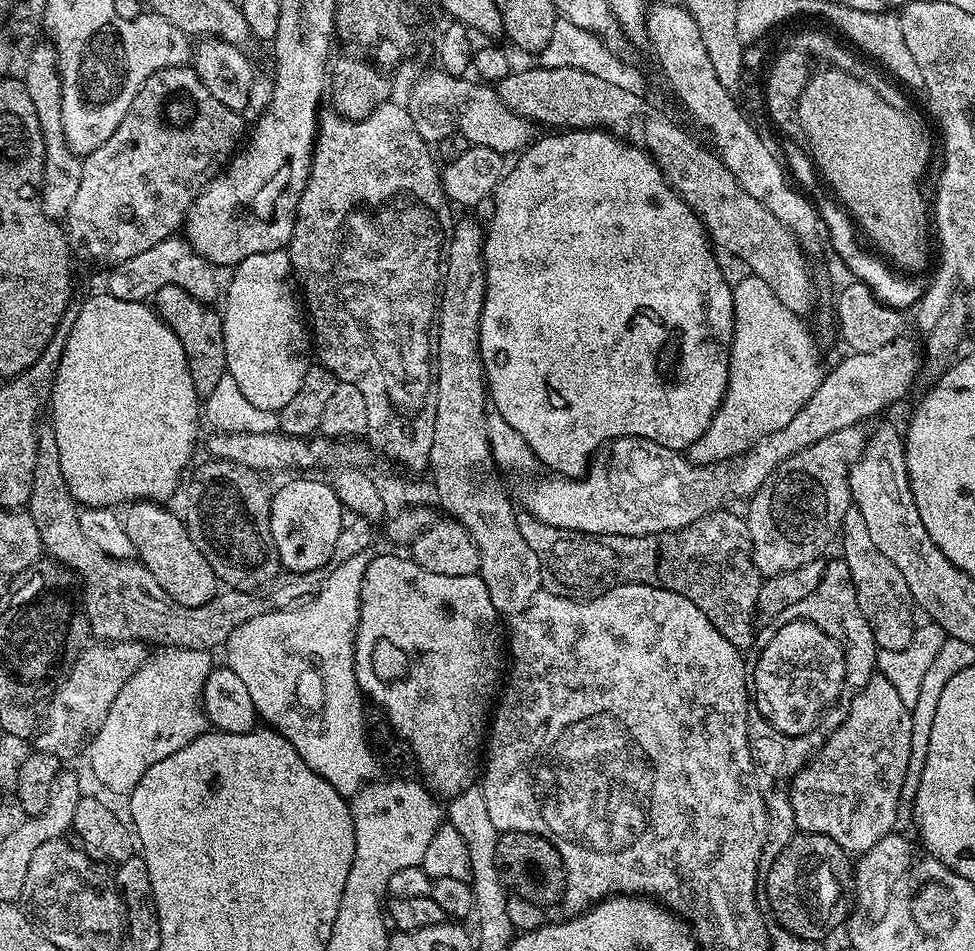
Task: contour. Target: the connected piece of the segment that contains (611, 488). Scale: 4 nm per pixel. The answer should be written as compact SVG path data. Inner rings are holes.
M901 338L882 346L873 352L852 352L837 368L823 373L818 390L804 403L804 408L790 418L782 426L782 430L774 430L774 434L766 434L752 449L735 462L718 464L693 464L683 451L667 448L645 436L620 436L616 440L608 440L600 445L593 455L585 473L579 478L569 478L564 474L549 475L549 480L536 480L524 493L520 500L523 511L537 516L550 526L558 526L579 532L592 534L622 534L623 536L645 536L658 532L669 532L690 526L698 522L698 518L709 516L712 512L723 509L727 500L740 500L753 496L770 478L770 474L783 460L814 446L814 442L822 442L822 438L831 436L838 430L855 428L863 425L867 416L883 410L887 404L896 404L912 388L916 376L922 372L922 356L916 344L907 338Z

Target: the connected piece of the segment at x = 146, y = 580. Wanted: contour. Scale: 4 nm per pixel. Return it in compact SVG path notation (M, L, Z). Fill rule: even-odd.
M48 422L41 423L36 430L34 486L30 486L26 511L30 518L34 518L34 526L38 526L41 549L65 567L80 568L84 572L85 579L88 579L89 616L96 632L105 642L139 640L145 646L160 644L156 646L165 649L189 648L206 652L216 650L219 644L220 647L227 645L230 634L234 634L242 622L250 622L250 618L258 618L258 614L285 611L311 597L319 592L326 578L330 578L342 562L354 558L354 554L368 552L372 544L372 528L368 525L371 523L367 519L356 518L353 524L352 521L345 523L330 562L318 566L318 570L284 570L259 590L229 588L217 591L216 597L202 606L182 606L168 596L157 594L160 592L158 582L154 582L150 570L146 570L143 564L135 559L116 560L113 556L107 556L98 550L98 546L94 546L94 542L90 542L90 538L86 538L86 534L82 534L82 526L78 526L80 508L70 494L70 486L66 486L66 478L62 478L58 438Z

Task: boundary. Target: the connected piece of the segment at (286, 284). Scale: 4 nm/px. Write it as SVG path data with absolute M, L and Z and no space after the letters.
M287 251L263 252L250 254L241 264L235 265L233 281L223 297L222 319L224 337L226 338L227 375L238 382L238 390L246 394L246 399L262 410L270 410L277 414L294 398L298 385L310 363L310 328L306 323L306 312L294 283L292 263Z

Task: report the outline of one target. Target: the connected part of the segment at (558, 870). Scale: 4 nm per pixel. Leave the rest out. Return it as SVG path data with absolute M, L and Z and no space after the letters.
M501 832L496 847L496 869L505 889L545 910L564 899L566 870L558 850L546 838L529 832Z

